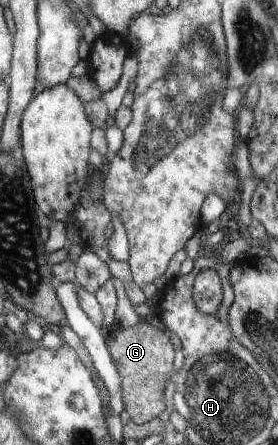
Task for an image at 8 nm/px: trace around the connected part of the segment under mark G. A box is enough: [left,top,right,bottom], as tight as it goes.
[107,318,175,424]

